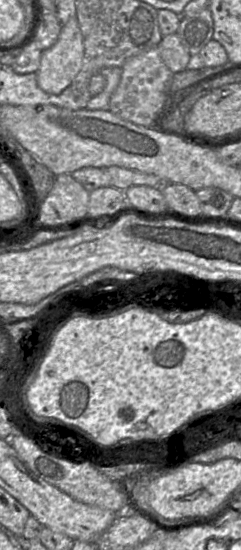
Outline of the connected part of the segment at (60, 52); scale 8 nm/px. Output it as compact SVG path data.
M72 17L62 25L56 43L42 51L36 72L40 89L53 95L62 93L81 70L83 56L83 36L77 17Z

